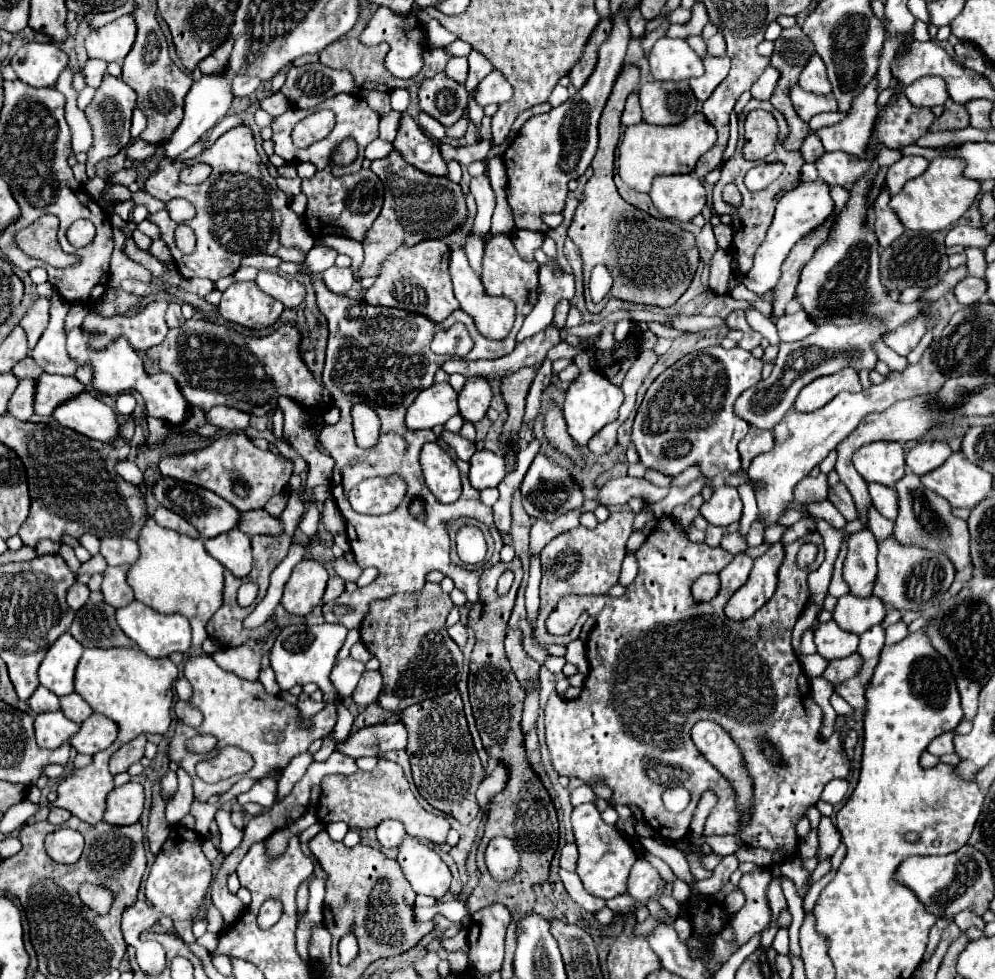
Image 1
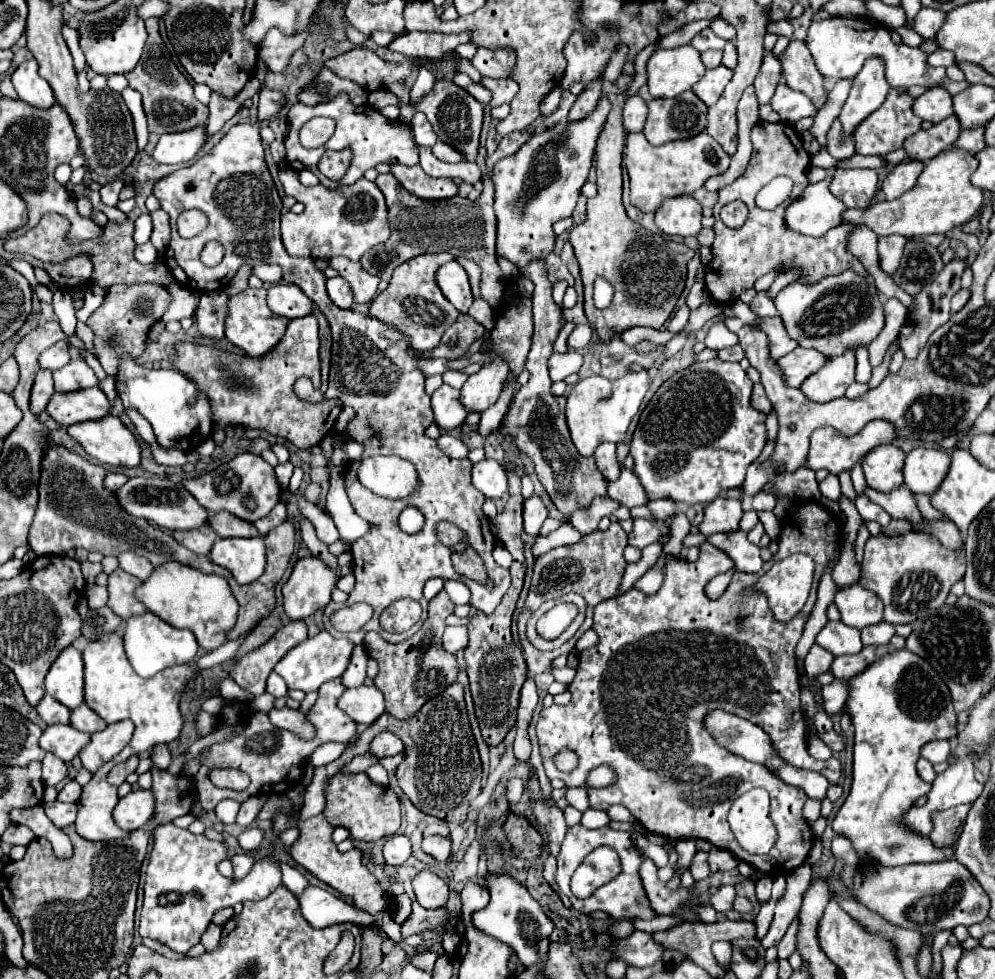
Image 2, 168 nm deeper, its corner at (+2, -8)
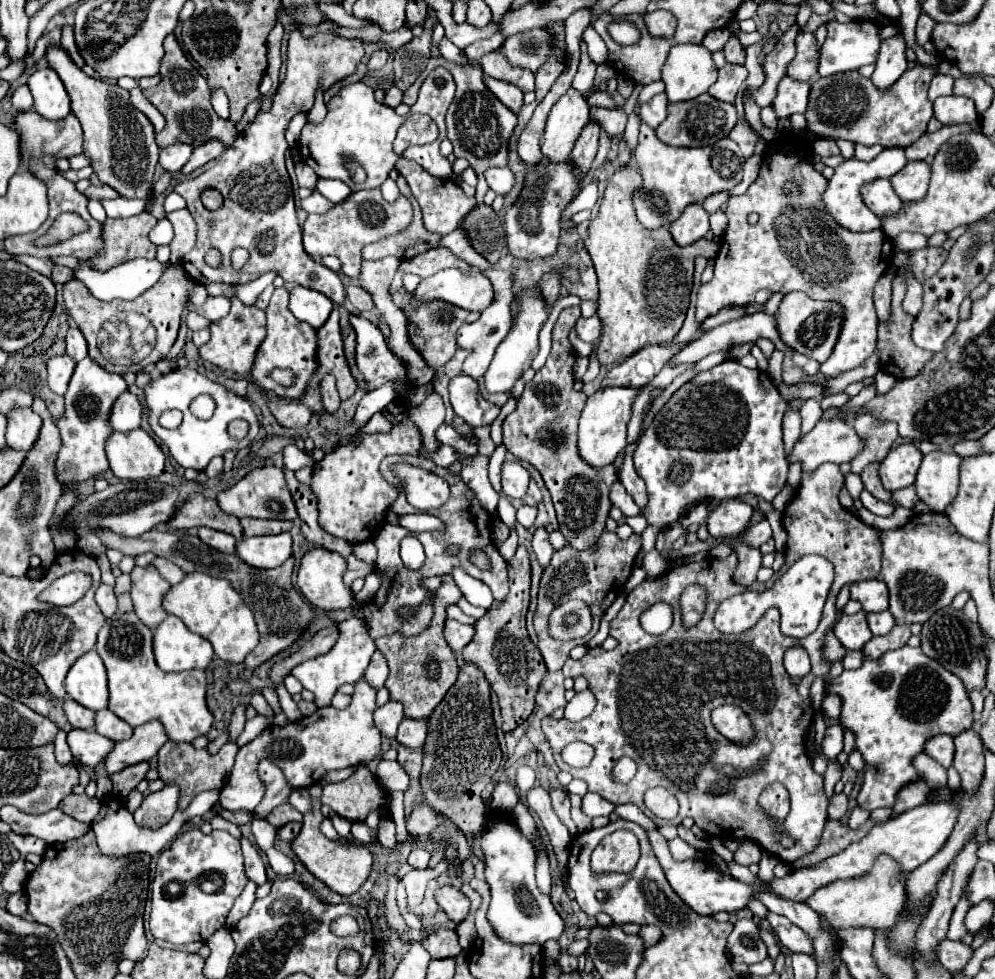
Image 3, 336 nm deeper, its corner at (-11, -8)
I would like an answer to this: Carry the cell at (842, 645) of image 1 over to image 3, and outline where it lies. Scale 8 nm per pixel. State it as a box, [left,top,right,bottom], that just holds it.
[834,611,874,651]

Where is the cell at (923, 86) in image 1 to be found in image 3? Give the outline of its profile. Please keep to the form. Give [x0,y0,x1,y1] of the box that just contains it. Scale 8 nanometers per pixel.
[934,95,978,125]

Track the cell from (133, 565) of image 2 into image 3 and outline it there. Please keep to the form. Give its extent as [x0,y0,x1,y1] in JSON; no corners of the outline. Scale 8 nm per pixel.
[152,559,184,585]

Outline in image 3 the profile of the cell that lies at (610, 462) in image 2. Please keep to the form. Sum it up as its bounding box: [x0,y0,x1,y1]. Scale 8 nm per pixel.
[618,455,648,509]

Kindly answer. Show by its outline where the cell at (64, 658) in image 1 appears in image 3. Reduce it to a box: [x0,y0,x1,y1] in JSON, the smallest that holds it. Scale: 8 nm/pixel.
[66,649,108,711]

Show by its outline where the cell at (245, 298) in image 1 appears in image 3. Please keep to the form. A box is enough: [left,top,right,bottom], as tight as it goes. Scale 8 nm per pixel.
[252,287,318,397]

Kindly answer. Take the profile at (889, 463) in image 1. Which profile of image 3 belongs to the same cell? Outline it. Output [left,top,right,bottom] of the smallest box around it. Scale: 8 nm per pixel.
[880,443,922,491]

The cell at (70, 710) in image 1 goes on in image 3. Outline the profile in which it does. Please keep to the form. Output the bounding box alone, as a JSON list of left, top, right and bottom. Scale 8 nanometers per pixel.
[94,709,132,741]

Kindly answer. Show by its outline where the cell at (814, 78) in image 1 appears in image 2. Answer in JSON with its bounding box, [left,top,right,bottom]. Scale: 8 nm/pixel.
[779,41,825,101]

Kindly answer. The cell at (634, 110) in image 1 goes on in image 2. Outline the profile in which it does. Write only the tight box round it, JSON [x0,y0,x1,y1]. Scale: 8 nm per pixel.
[623,95,647,131]

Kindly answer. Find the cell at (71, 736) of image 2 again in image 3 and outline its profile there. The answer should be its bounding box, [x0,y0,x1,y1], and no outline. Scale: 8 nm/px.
[68,729,114,767]

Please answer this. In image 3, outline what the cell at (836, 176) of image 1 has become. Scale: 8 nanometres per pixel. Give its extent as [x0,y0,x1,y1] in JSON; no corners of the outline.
[860,179,902,217]

